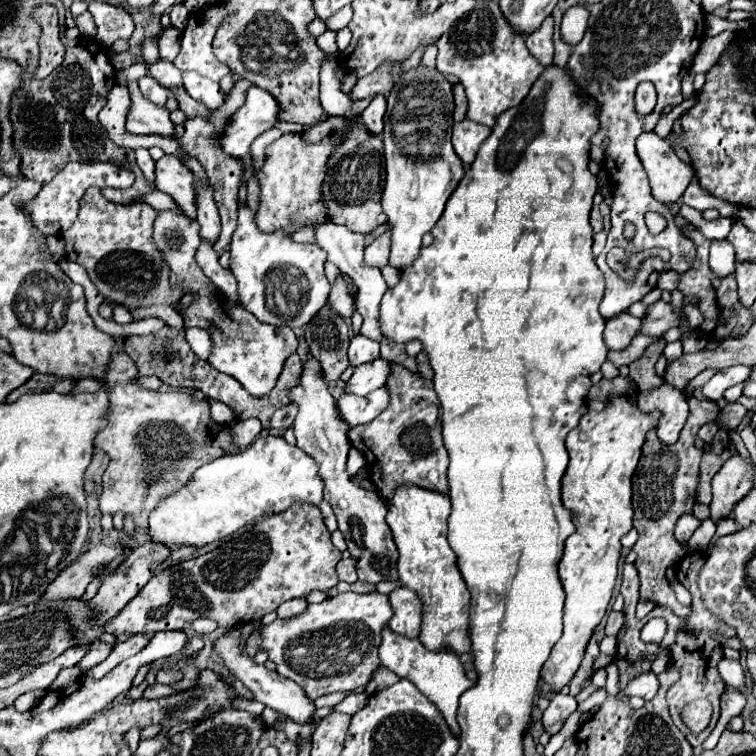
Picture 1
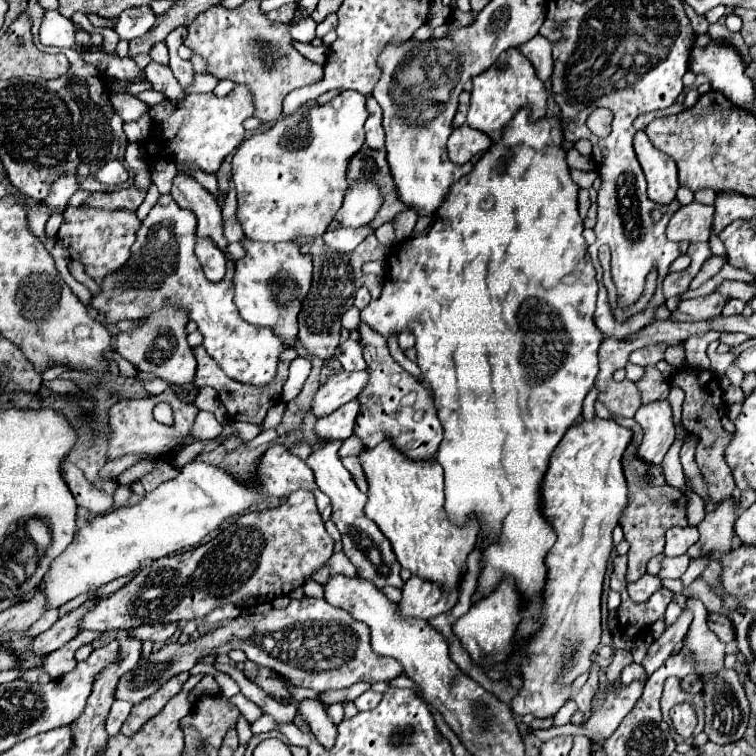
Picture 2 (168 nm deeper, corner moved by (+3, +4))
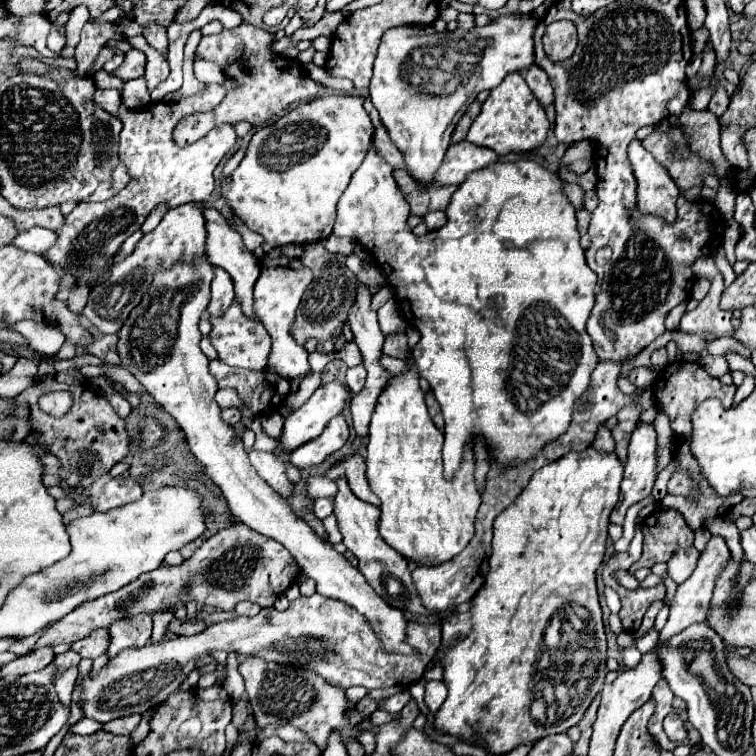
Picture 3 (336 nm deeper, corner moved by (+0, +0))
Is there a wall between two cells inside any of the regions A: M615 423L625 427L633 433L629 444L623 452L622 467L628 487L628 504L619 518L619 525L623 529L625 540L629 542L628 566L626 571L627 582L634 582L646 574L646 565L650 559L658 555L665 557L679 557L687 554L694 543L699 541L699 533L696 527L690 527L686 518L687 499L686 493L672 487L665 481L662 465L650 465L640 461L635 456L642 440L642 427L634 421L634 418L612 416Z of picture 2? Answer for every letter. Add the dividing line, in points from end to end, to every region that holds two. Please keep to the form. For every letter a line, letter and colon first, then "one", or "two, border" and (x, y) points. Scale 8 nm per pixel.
A: two, border (687, 526), (673, 526), (665, 533), (663, 552)

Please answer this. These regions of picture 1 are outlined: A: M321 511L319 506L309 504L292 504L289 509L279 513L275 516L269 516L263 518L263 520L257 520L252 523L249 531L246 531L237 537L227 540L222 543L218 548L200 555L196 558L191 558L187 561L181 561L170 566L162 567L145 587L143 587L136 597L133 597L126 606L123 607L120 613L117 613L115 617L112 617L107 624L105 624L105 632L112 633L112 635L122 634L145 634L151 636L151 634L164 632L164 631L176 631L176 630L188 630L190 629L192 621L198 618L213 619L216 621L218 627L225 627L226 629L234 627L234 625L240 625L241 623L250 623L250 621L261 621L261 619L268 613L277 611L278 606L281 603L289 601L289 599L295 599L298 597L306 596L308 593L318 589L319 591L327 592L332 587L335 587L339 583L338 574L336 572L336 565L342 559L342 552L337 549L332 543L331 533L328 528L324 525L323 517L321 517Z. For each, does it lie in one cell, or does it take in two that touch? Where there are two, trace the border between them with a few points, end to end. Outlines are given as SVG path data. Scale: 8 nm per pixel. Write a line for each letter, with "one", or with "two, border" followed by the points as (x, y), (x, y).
A: one

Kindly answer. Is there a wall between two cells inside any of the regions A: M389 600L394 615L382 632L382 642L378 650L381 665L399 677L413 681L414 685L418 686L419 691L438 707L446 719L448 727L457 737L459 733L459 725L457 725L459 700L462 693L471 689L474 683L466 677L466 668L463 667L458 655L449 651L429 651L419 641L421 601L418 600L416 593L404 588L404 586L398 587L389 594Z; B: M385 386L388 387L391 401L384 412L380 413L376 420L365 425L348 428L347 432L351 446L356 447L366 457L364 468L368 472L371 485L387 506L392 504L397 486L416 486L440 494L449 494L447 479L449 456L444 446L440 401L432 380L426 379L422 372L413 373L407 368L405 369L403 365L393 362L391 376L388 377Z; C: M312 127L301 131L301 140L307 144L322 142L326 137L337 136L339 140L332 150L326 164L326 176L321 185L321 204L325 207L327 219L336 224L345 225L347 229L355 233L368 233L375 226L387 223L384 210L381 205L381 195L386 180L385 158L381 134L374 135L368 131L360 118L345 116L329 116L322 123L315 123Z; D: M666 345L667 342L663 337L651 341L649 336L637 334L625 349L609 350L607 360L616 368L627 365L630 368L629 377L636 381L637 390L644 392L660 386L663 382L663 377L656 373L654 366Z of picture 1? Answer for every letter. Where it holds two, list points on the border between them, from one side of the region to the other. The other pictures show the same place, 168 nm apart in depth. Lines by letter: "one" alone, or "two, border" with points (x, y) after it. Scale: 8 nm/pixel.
A: two, border (388, 626), (396, 635), (417, 638)
B: one
C: one
D: two, border (650, 340), (640, 355), (627, 365)

